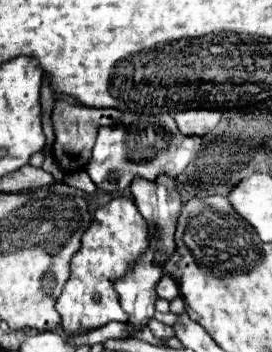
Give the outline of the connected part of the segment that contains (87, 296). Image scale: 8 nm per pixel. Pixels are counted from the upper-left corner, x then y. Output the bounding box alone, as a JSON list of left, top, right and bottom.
[55,197,149,335]

